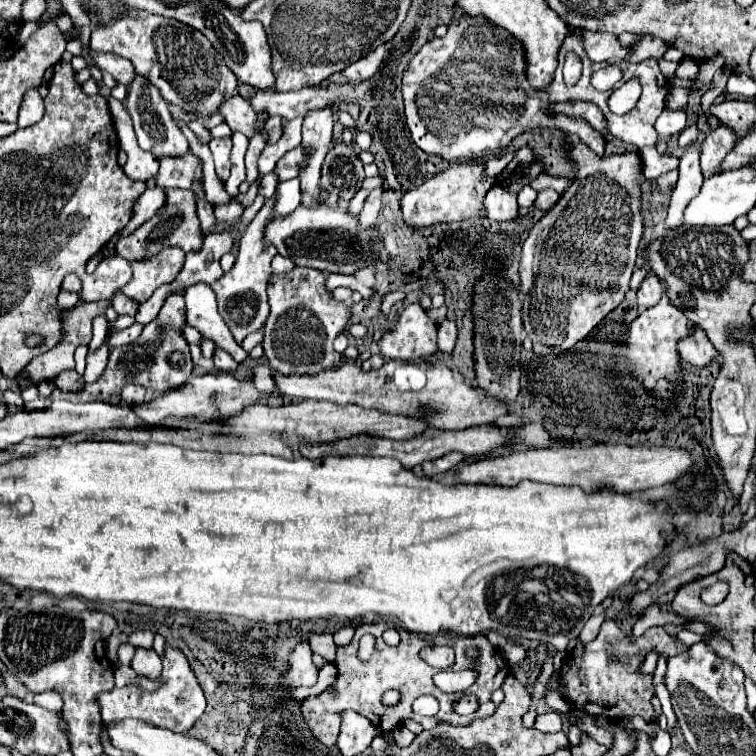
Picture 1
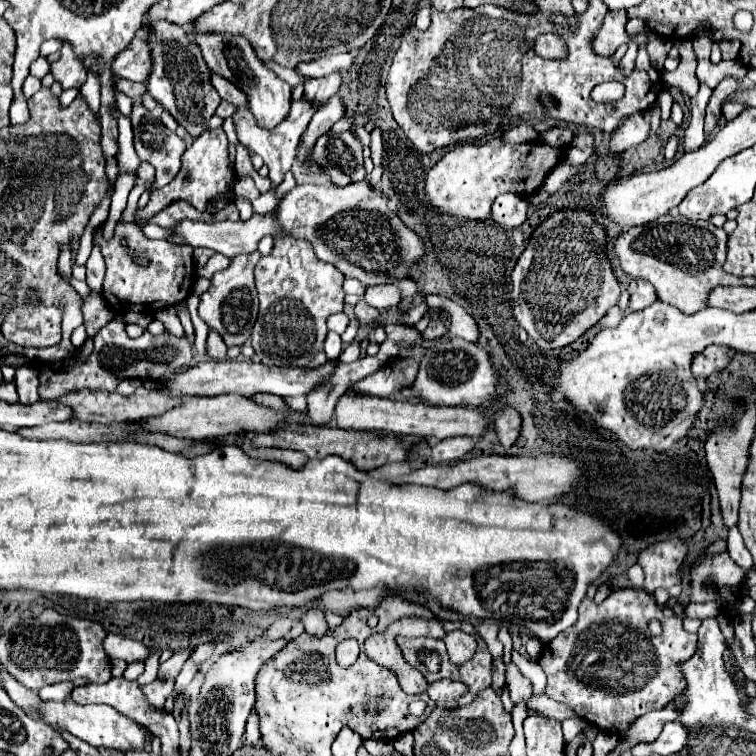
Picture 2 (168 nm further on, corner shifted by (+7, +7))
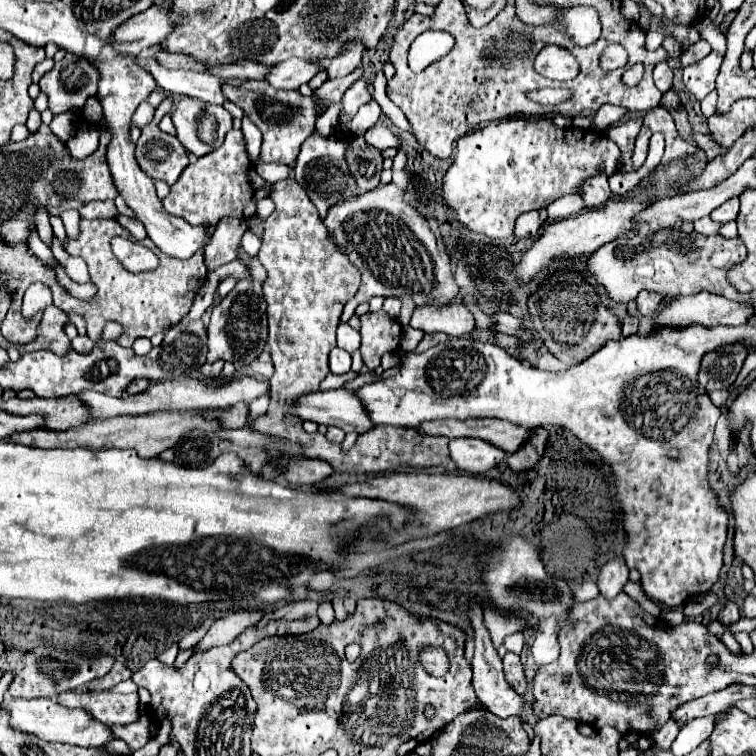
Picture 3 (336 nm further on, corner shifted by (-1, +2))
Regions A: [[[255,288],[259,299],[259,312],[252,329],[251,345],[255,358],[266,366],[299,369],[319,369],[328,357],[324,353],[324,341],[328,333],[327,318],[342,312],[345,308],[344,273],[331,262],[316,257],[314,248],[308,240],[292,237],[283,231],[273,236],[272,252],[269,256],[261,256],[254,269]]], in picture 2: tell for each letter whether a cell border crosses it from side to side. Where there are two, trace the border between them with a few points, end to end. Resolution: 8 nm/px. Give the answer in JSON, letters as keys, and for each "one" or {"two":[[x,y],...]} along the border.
{"A":"one"}

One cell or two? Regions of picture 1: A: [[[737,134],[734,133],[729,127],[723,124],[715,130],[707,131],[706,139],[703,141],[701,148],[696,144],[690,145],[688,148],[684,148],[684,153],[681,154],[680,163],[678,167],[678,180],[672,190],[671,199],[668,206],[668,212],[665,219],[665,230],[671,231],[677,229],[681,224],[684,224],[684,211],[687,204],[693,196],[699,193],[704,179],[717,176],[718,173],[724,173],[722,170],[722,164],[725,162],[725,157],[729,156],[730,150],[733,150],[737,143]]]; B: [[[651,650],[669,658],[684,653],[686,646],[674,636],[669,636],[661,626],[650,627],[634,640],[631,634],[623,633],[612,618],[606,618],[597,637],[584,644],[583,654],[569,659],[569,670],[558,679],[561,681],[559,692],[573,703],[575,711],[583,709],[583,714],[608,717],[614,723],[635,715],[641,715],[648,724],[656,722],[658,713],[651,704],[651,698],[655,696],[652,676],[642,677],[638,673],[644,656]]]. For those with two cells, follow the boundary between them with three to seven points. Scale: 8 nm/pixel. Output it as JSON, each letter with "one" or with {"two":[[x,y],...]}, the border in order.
{"A":{"two":[[700,148],[699,165],[704,178]]},"B":"one"}

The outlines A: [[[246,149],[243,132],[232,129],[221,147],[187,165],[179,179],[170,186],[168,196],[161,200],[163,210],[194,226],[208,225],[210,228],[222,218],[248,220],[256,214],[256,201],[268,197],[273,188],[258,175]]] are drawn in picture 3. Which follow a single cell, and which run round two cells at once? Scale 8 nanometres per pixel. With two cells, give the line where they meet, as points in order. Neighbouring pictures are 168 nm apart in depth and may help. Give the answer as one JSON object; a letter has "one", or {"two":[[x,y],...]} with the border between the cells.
{"A":"one"}

